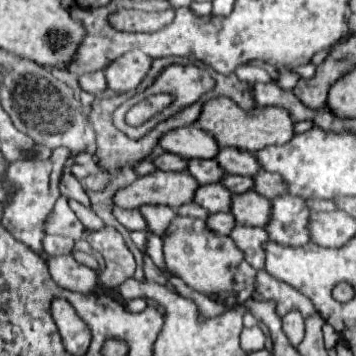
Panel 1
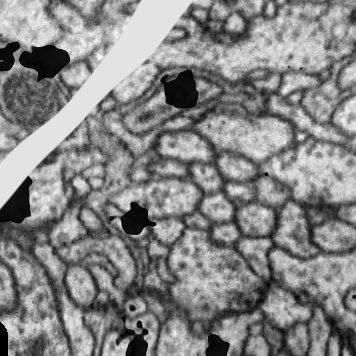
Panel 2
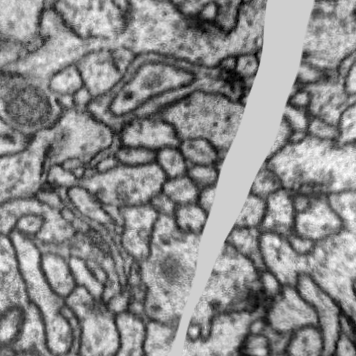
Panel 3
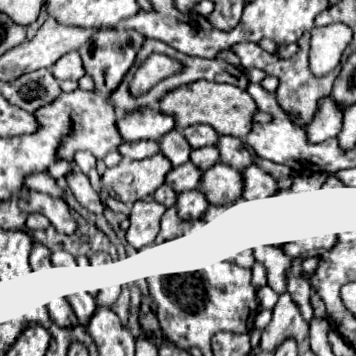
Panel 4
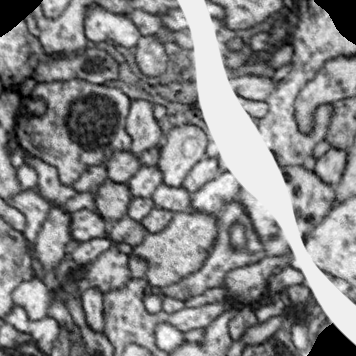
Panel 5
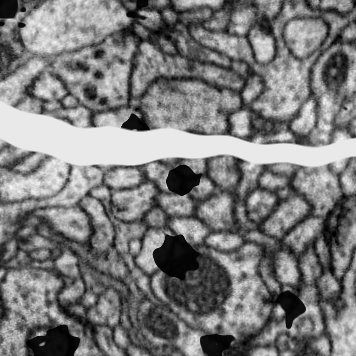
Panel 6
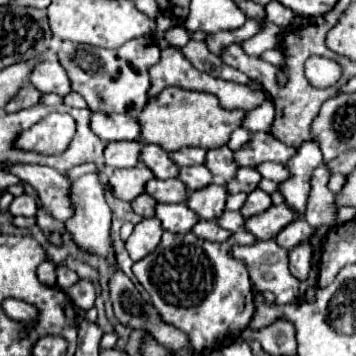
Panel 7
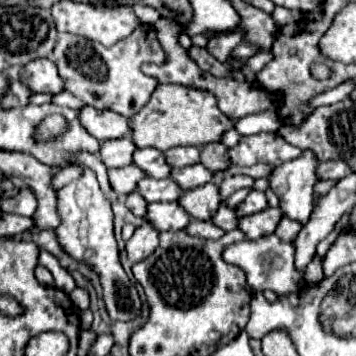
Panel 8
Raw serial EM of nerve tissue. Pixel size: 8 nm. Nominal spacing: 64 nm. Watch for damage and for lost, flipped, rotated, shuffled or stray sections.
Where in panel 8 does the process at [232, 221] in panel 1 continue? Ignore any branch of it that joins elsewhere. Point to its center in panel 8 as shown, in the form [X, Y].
[163, 216]

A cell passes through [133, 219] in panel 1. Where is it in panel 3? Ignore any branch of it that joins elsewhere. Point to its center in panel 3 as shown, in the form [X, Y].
[83, 199]

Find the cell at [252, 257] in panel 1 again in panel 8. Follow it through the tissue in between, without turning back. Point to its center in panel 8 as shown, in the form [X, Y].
[199, 229]

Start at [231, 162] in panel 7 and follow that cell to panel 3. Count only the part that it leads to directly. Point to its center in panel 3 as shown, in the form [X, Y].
[263, 184]

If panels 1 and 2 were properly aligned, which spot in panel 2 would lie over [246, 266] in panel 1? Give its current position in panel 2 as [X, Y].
[255, 275]

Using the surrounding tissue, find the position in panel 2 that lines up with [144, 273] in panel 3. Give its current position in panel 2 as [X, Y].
[158, 279]

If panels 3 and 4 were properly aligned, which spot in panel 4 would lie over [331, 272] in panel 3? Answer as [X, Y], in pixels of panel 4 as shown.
[324, 280]

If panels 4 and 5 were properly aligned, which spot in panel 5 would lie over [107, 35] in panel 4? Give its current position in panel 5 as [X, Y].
[310, 219]

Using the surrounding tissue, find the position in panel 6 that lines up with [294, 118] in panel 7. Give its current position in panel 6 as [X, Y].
[283, 91]

